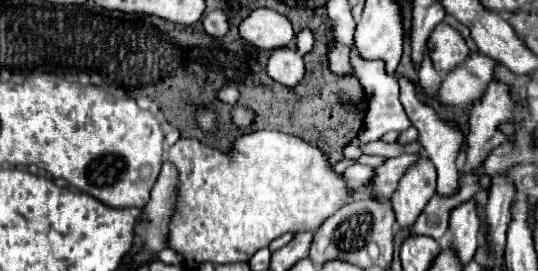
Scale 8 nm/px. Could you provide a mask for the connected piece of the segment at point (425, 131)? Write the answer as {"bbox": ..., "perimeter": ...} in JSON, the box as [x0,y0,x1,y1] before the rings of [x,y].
{"bbox":[400,76,464,196],"perimeter":[[[400,76],[400,102],[404,104],[404,110],[406,110],[408,118],[410,118],[410,122],[420,132],[418,140],[420,140],[420,144],[424,144],[426,156],[432,160],[432,164],[438,170],[438,188],[436,188],[436,194],[438,196],[452,196],[452,194],[456,194],[458,188],[460,188],[460,184],[458,184],[460,172],[458,172],[458,166],[456,166],[456,158],[458,158],[462,142],[464,142],[462,130],[458,128],[456,122],[442,120],[432,106],[424,104],[420,100],[420,96],[416,94],[416,84],[410,78],[406,78],[406,76]]]}

